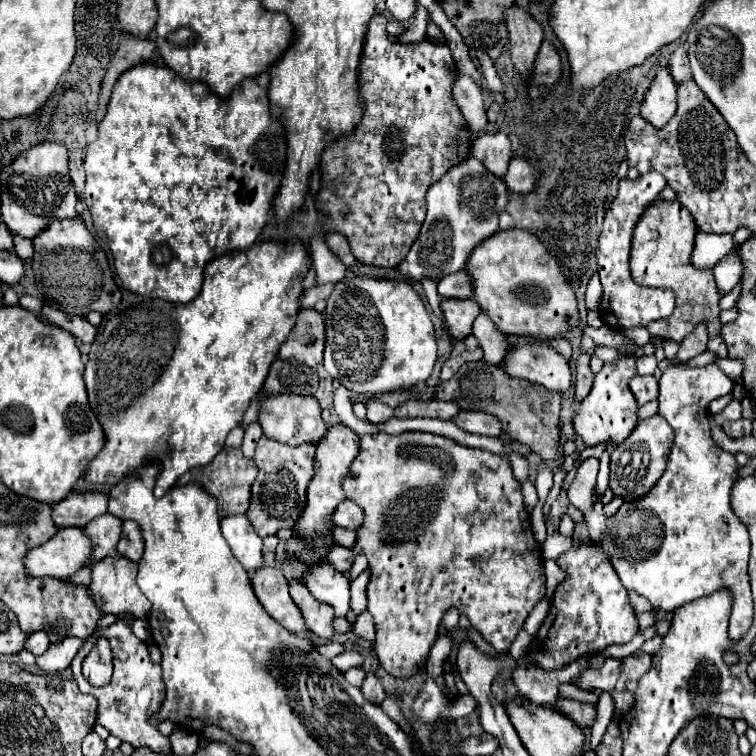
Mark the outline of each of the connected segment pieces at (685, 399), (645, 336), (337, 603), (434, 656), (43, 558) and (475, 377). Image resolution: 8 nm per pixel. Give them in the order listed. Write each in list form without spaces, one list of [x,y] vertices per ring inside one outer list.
[[[706,365],[706,367],[668,367],[664,373],[662,373],[662,379],[660,379],[660,397],[658,397],[658,415],[662,415],[670,427],[674,429],[674,447],[672,447],[672,453],[668,457],[668,471],[664,471],[664,475],[660,477],[660,483],[656,483],[656,487],[652,487],[652,491],[648,491],[648,495],[644,499],[640,499],[640,503],[624,503],[616,517],[608,519],[608,535],[604,535],[604,539],[600,541],[600,545],[604,547],[604,551],[610,555],[610,561],[622,581],[622,585],[626,589],[632,589],[636,591],[638,595],[646,597],[650,601],[650,605],[654,609],[662,609],[662,611],[676,611],[678,607],[698,599],[698,597],[704,597],[704,595],[712,595],[716,591],[730,591],[732,595],[732,629],[728,629],[728,635],[732,641],[740,641],[750,625],[752,625],[752,597],[750,597],[750,577],[748,577],[748,555],[750,555],[750,537],[748,537],[748,531],[746,531],[746,525],[736,517],[736,513],[732,511],[732,505],[730,505],[730,493],[732,493],[732,487],[734,483],[738,481],[738,471],[740,471],[740,465],[738,461],[734,459],[734,455],[722,451],[720,447],[716,447],[716,443],[712,441],[712,435],[710,435],[710,425],[708,425],[708,405],[710,401],[714,401],[716,397],[720,395],[726,395],[730,393],[734,387],[734,383],[730,381],[730,377],[720,371],[716,365]]]
[[[636,329],[636,331],[622,331],[624,335],[628,335],[628,337],[632,337],[640,347],[644,347],[644,345],[650,345],[652,343],[652,335],[648,333],[648,329]]]
[[[288,563],[282,571],[288,579],[300,579],[320,603],[332,605],[336,617],[346,617],[350,611],[350,581],[332,565],[324,563],[304,571],[304,565]]]
[[[448,635],[436,639],[436,643],[434,643],[434,647],[432,647],[430,655],[428,655],[428,663],[426,663],[426,673],[428,673],[428,677],[436,679],[436,677],[440,675],[442,663],[444,663],[444,659],[448,657],[450,647],[452,647],[452,645],[450,645],[450,637],[448,637]]]
[[[78,527],[60,529],[52,539],[48,539],[48,543],[28,551],[28,559],[26,559],[26,569],[30,575],[56,577],[56,579],[66,579],[66,577],[74,575],[78,569],[90,567],[90,565],[92,565],[92,541]]]
[[[486,361],[466,363],[458,373],[446,381],[438,383],[438,393],[434,399],[454,401],[468,411],[486,411],[502,421],[502,429],[508,431],[516,441],[528,445],[546,463],[560,465],[564,455],[560,451],[560,403],[562,393],[548,391],[536,383],[510,377],[500,367],[488,365]]]

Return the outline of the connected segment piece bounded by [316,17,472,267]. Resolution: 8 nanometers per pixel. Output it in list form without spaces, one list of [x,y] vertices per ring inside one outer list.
[[[373,17],[364,37],[358,67],[358,95],[364,105],[362,121],[352,135],[334,139],[322,153],[322,185],[316,199],[318,213],[324,211],[324,227],[346,235],[354,257],[370,267],[398,267],[410,251],[426,217],[426,193],[452,167],[472,153],[470,129],[454,101],[452,85],[458,69],[446,43],[424,39],[418,43],[393,43],[386,35],[385,17]]]

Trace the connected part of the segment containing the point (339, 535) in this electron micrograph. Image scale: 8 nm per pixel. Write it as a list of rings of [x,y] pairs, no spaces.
[[[334,527],[332,529],[334,533],[334,539],[338,545],[352,549],[356,542],[356,532],[350,529],[340,529],[340,527]]]

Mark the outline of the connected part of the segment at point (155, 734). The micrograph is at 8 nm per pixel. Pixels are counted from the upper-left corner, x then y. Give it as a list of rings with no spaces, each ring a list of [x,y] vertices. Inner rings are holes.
[[[118,619],[116,623],[112,623],[110,627],[106,629],[98,629],[94,631],[86,641],[84,645],[80,647],[80,651],[76,653],[76,657],[72,659],[72,665],[70,665],[72,673],[74,673],[74,679],[80,687],[80,691],[84,693],[90,693],[98,699],[98,719],[96,723],[104,725],[108,729],[110,735],[116,735],[120,737],[122,741],[128,741],[132,743],[134,747],[150,747],[152,751],[158,751],[158,753],[164,753],[164,755],[172,755],[170,751],[170,743],[168,743],[168,737],[162,735],[158,731],[156,725],[150,723],[150,719],[160,711],[162,703],[164,703],[164,697],[166,697],[166,691],[164,691],[164,681],[162,681],[162,671],[160,671],[160,665],[154,665],[150,661],[150,655],[148,655],[148,649],[146,649],[146,643],[140,641],[134,633],[132,633],[132,627],[130,623],[126,623],[126,619]],[[98,637],[106,637],[110,641],[110,647],[112,647],[112,655],[114,655],[114,675],[112,675],[112,681],[104,687],[92,687],[84,677],[82,677],[82,659],[88,655],[88,651],[94,647],[96,639]]]

